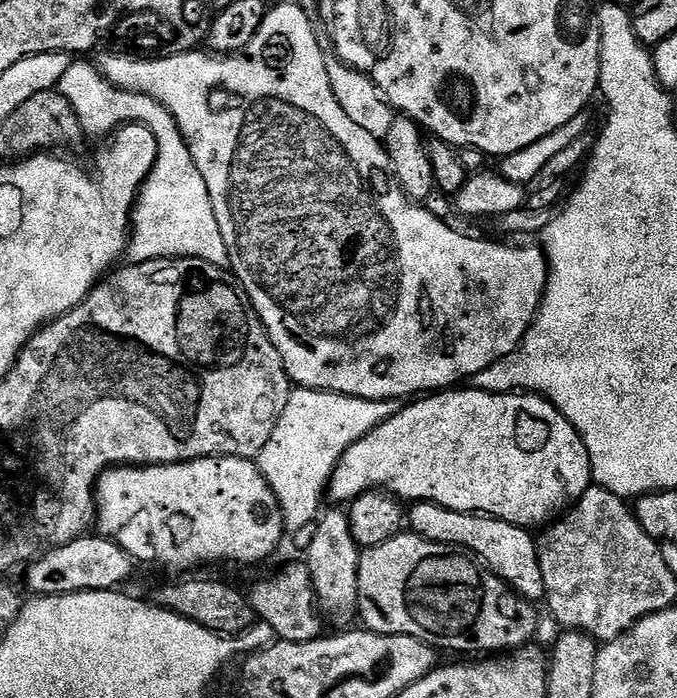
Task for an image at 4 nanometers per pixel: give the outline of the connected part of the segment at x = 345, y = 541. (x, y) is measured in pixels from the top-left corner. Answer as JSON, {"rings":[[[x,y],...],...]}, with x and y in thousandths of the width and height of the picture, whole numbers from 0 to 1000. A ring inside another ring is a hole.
{"rings":[[[490,725],[490,729],[482,734],[465,746],[459,758],[461,775],[455,779],[452,807],[467,847],[467,858],[476,867],[483,887],[490,887],[498,894],[498,901],[508,903],[518,895],[514,893],[520,887],[524,890],[529,883],[529,811],[535,787],[520,768],[513,732]]]}

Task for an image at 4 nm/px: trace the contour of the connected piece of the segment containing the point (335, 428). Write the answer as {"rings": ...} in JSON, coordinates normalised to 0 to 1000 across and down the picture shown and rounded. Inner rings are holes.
{"rings":[[[433,554],[425,564],[422,587],[417,587],[417,599],[411,599],[399,633],[393,633],[381,655],[384,678],[414,721],[419,755],[427,764],[453,758],[468,744],[474,732],[473,715],[480,715],[505,650],[586,587],[578,573],[542,573],[504,562]]]}

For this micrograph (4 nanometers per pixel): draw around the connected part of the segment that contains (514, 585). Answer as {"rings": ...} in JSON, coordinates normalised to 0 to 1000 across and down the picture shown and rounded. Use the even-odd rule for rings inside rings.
{"rings":[[[631,719],[610,721],[607,728],[600,745],[607,761],[614,766],[628,768],[631,774],[640,774],[648,779],[684,782],[702,792],[731,824],[750,837],[758,848],[787,862],[805,858],[795,779],[781,758],[768,756],[764,751],[755,751],[746,745],[734,745],[730,739],[672,734]]]}

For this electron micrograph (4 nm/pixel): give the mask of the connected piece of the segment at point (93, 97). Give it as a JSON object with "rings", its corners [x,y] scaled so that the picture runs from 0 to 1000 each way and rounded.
{"rings":[[[109,89],[86,122],[89,136],[109,152],[109,163],[115,163],[126,191],[131,196],[158,196],[185,178],[214,178],[230,195],[230,231],[192,311],[188,371],[196,378],[208,378],[217,372],[284,367],[288,372],[337,384],[340,362],[316,307],[316,289],[310,289],[310,272],[281,221],[266,182],[260,179],[260,170],[230,143],[207,132],[162,123],[149,105],[148,109],[133,93]]]}

